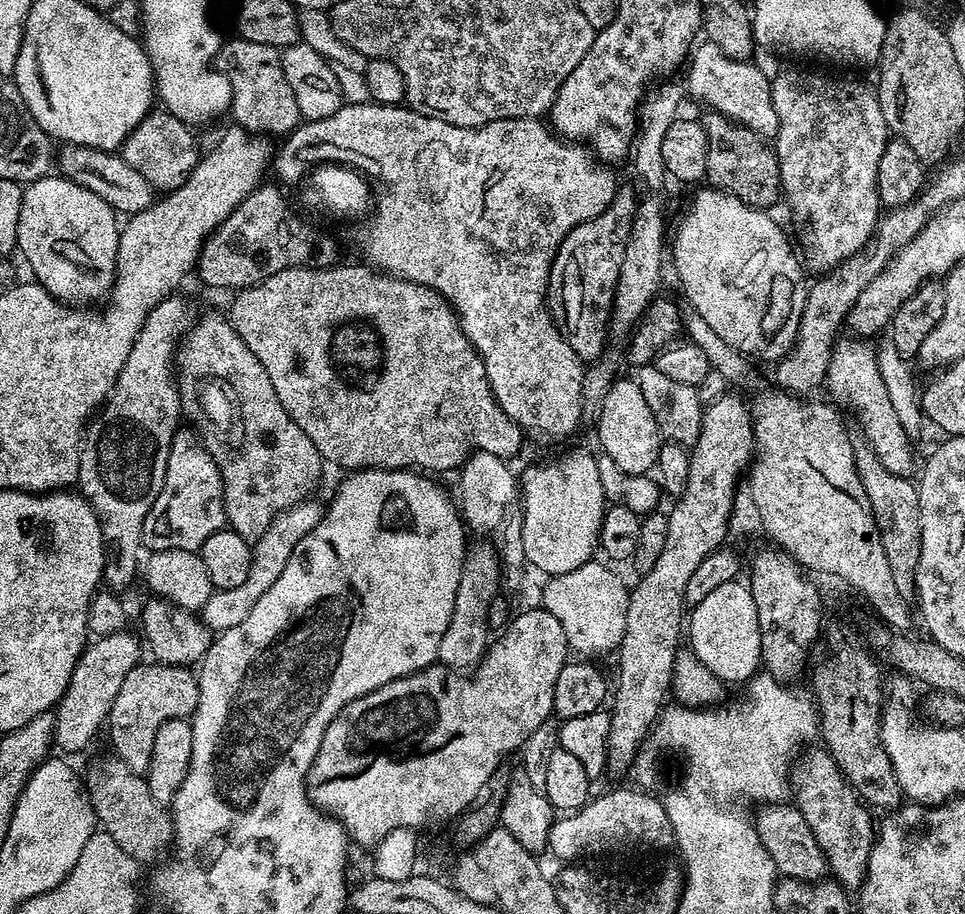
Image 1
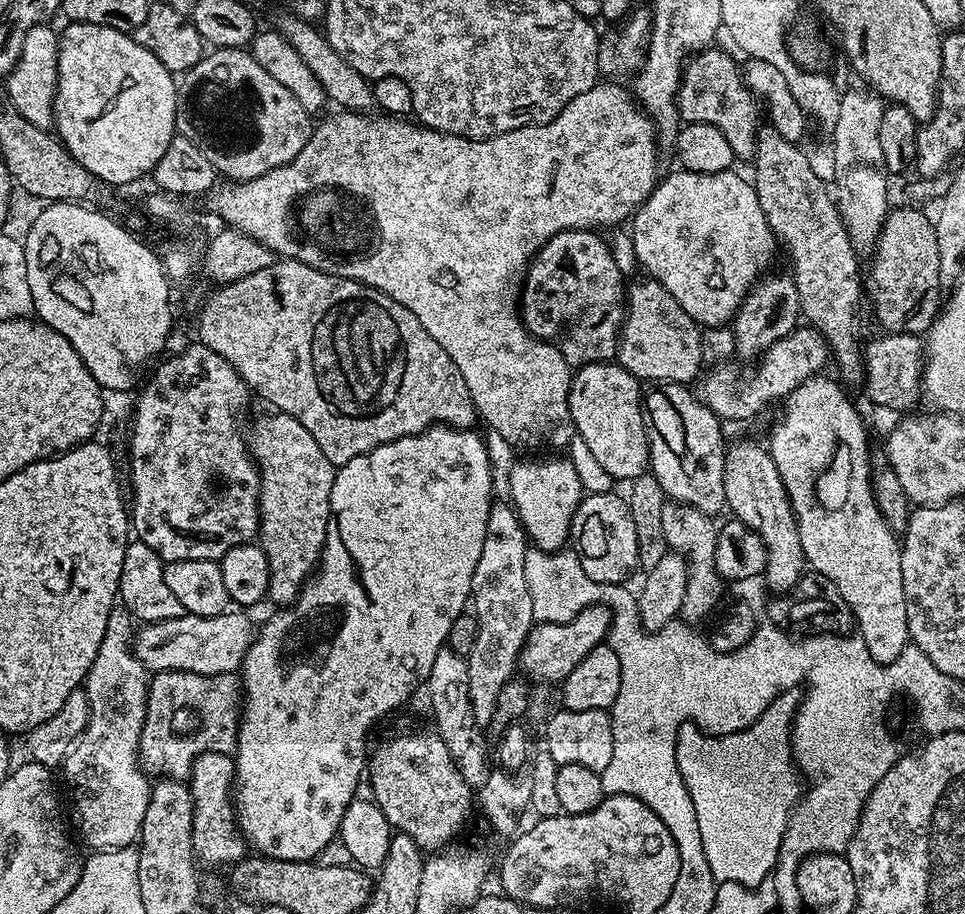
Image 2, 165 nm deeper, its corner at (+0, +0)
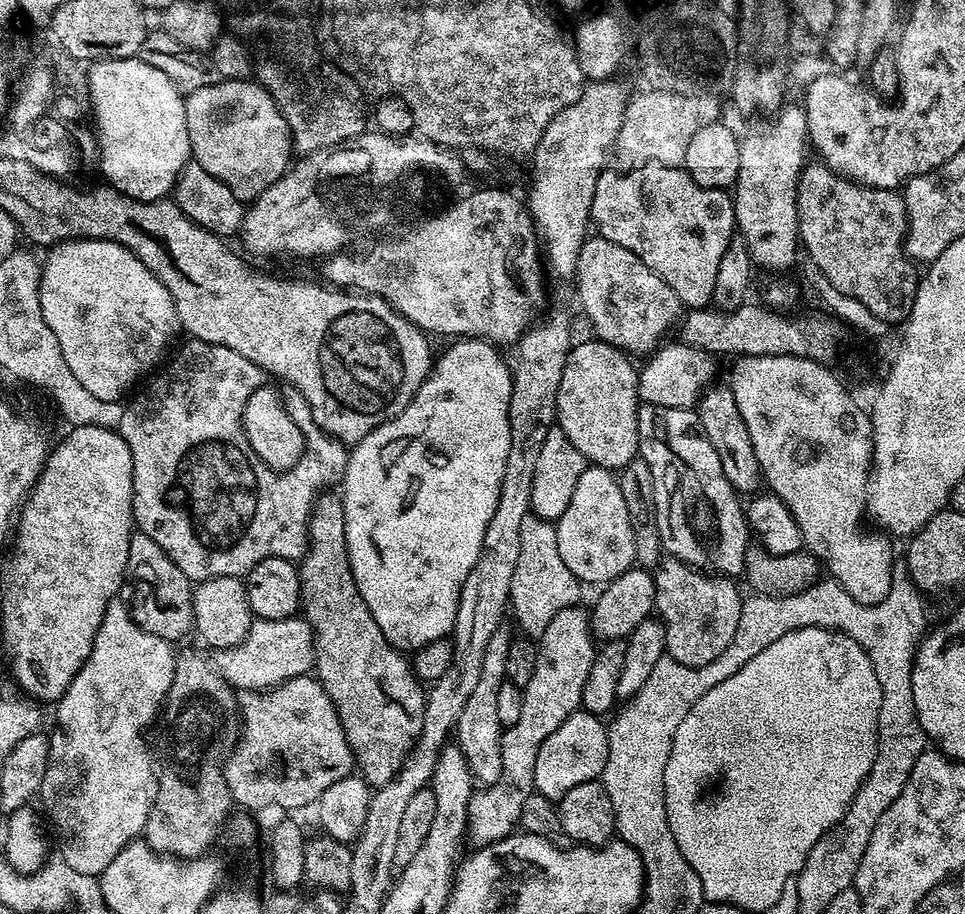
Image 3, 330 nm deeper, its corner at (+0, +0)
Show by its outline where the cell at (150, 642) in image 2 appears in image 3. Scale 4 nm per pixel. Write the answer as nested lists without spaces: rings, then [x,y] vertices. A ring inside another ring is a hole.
[[[299,615],[281,620],[253,619],[250,630],[246,638],[242,638],[242,642],[238,642],[233,648],[219,649],[215,656],[216,671],[233,689],[277,688],[290,678],[298,678],[313,671],[312,628]]]

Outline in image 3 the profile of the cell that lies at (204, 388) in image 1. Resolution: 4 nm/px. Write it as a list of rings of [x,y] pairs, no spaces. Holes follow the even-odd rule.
[[[325,491],[314,501],[310,547],[298,564],[300,612],[312,628],[314,675],[338,710],[359,775],[375,790],[393,780],[411,754],[422,730],[426,692],[405,653],[378,630],[358,594],[346,550],[344,501],[334,493]]]

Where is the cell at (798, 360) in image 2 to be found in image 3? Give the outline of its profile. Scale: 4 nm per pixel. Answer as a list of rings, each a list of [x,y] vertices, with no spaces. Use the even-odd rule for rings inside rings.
[[[683,342],[675,343],[667,343],[643,361],[644,369],[641,367],[636,377],[636,394],[645,405],[653,408],[695,409],[700,397],[715,381],[712,379],[716,376],[717,361],[701,348],[692,348]]]

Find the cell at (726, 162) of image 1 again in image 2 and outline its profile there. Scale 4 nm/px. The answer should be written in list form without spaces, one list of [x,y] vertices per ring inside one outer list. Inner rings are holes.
[[[709,46],[702,52],[695,53],[685,63],[683,73],[680,77],[680,89],[676,91],[676,110],[680,113],[681,121],[689,124],[709,124],[722,134],[726,134],[726,142],[730,142],[730,150],[733,157],[751,161],[756,155],[756,141],[758,133],[762,127],[762,121],[756,117],[756,104],[758,108],[757,97],[748,89],[744,83],[744,77],[741,69],[736,68],[736,60],[728,52],[723,52],[717,46]]]

